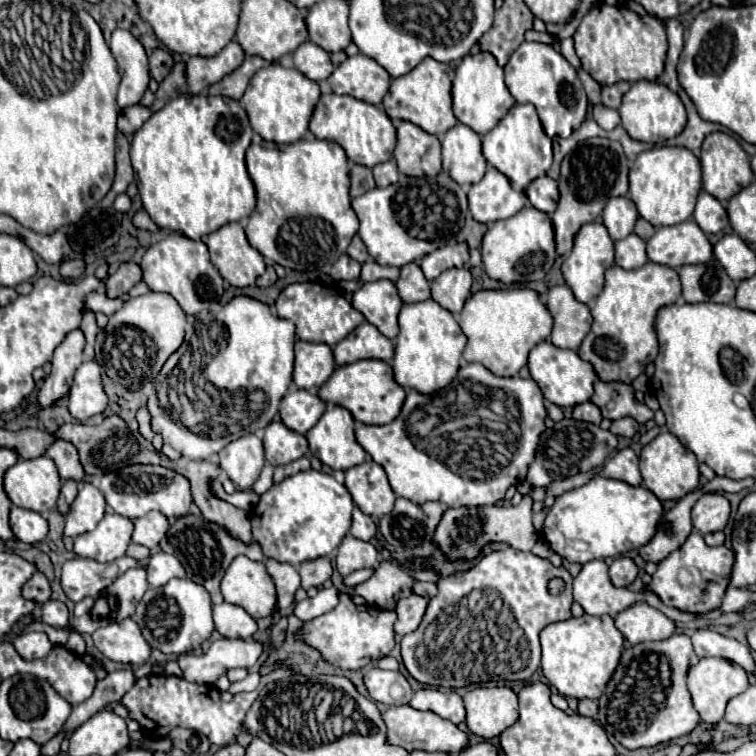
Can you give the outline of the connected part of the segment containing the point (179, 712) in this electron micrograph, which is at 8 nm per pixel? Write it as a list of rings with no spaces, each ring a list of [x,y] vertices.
[[[143,676],[139,678],[133,688],[123,696],[121,704],[129,712],[129,720],[137,720],[141,724],[141,732],[149,740],[159,740],[167,736],[173,728],[193,728],[209,738],[215,746],[227,746],[231,742],[241,744],[243,748],[249,746],[253,734],[243,726],[245,712],[251,708],[255,700],[255,692],[235,694],[231,702],[223,702],[217,686],[199,686],[189,684],[177,676]]]

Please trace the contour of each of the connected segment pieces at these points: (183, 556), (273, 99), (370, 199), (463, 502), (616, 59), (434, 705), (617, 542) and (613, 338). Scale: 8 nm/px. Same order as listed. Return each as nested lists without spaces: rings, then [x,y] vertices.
[[[187,514],[183,518],[177,518],[175,524],[171,526],[171,530],[167,532],[167,536],[161,540],[161,548],[179,558],[179,562],[183,564],[183,568],[187,572],[187,578],[193,580],[195,584],[201,584],[211,594],[213,604],[223,602],[223,596],[219,592],[219,582],[221,582],[221,578],[223,578],[223,574],[225,574],[225,570],[233,558],[245,554],[251,560],[259,560],[259,562],[265,560],[259,544],[253,542],[247,546],[247,544],[231,538],[217,524],[211,524],[211,522],[203,520],[203,516],[195,516],[195,514]]]
[[[271,64],[261,68],[249,82],[245,96],[241,98],[241,106],[245,108],[251,128],[269,142],[275,144],[293,144],[303,138],[309,128],[309,118],[319,100],[319,84],[305,78],[295,68],[285,68],[281,64]]]
[[[439,172],[431,178],[401,176],[397,184],[373,188],[353,198],[351,208],[361,222],[359,236],[375,262],[403,268],[457,238],[465,226],[467,196],[457,182],[453,182],[445,172]]]
[[[485,370],[481,374],[481,384],[487,386],[489,390],[503,390],[507,396],[507,412],[505,412],[505,422],[491,422],[485,420],[477,414],[477,410],[461,410],[455,404],[451,406],[447,402],[447,392],[435,392],[431,396],[423,396],[415,390],[407,392],[405,404],[401,408],[401,414],[385,424],[385,426],[367,426],[361,424],[359,428],[355,426],[355,438],[363,446],[363,450],[383,466],[391,480],[391,488],[397,496],[411,500],[413,504],[425,504],[425,502],[441,502],[445,506],[485,506],[485,504],[495,504],[505,498],[505,492],[509,486],[519,484],[525,480],[527,466],[531,464],[539,436],[545,430],[545,418],[547,412],[543,412],[543,394],[539,386],[527,378],[499,378]]]
[[[598,2],[583,16],[577,32],[573,34],[575,40],[575,52],[581,60],[581,66],[585,72],[589,72],[601,86],[609,86],[621,80],[637,82],[637,80],[657,80],[657,76],[664,70],[664,63],[667,56],[668,41],[666,28],[660,20],[647,15],[641,18],[639,14],[620,5],[609,5]]]
[[[425,688],[415,692],[413,700],[409,702],[415,710],[431,710],[439,714],[445,720],[451,720],[453,724],[465,722],[465,708],[463,700],[453,690],[437,690],[437,688]]]
[[[603,476],[593,478],[581,488],[561,494],[543,520],[543,540],[551,552],[567,562],[591,562],[597,558],[617,558],[633,548],[647,544],[661,520],[663,506],[653,492],[643,486],[629,486]]]
[[[647,262],[637,270],[611,266],[605,272],[605,288],[591,304],[593,324],[577,354],[589,362],[601,382],[631,384],[657,356],[655,314],[681,296],[681,282],[673,268]]]

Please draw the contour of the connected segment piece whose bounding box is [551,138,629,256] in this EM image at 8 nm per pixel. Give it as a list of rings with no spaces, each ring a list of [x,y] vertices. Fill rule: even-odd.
[[[589,138],[581,144],[577,144],[575,150],[571,150],[563,162],[561,162],[561,176],[557,180],[559,184],[559,206],[551,216],[553,230],[555,230],[555,242],[557,252],[561,256],[567,256],[573,248],[573,238],[579,232],[579,228],[587,222],[597,220],[603,206],[613,196],[625,196],[629,190],[627,182],[627,158],[623,154],[621,144],[609,138]]]

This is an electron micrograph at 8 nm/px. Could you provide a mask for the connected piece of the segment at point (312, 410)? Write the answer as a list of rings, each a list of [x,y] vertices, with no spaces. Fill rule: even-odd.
[[[295,390],[285,394],[279,408],[281,422],[297,434],[307,434],[309,428],[317,424],[323,412],[325,412],[325,402],[321,402],[319,396],[307,390]]]

